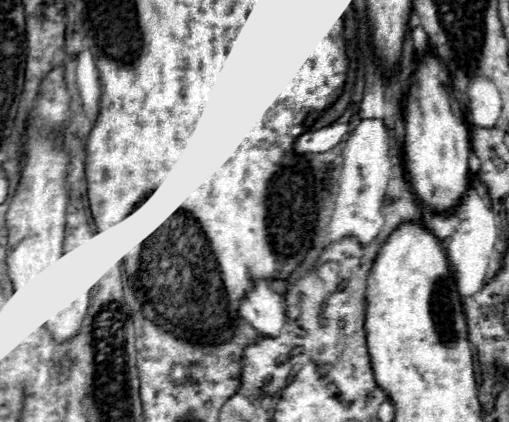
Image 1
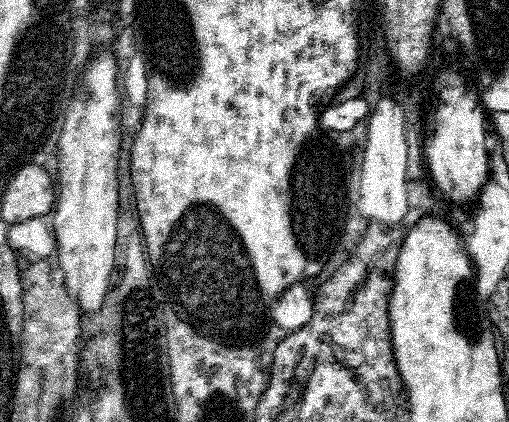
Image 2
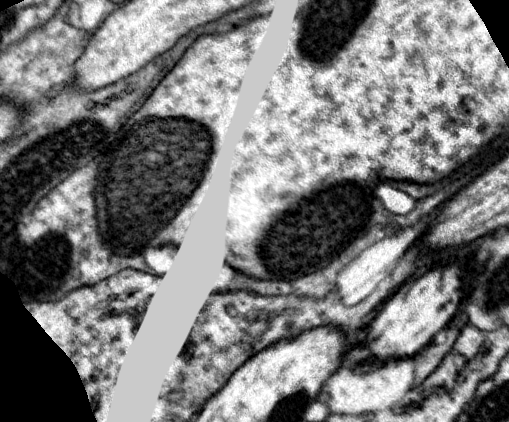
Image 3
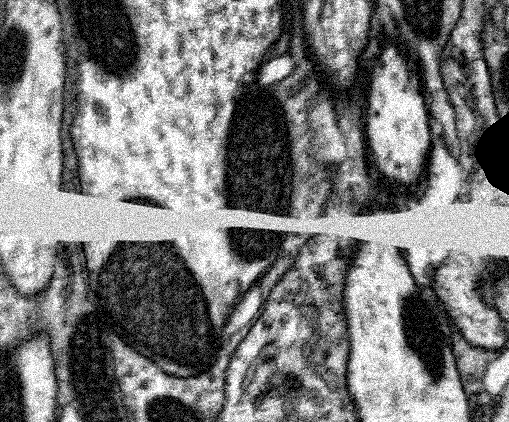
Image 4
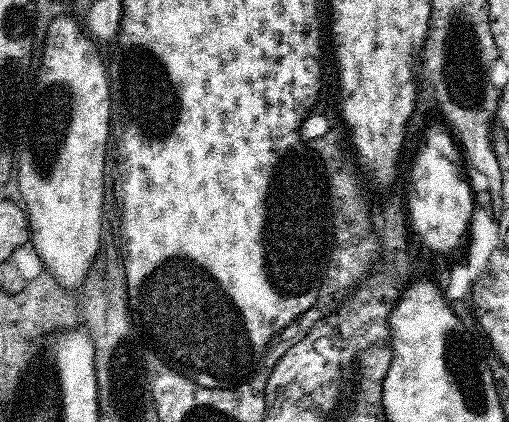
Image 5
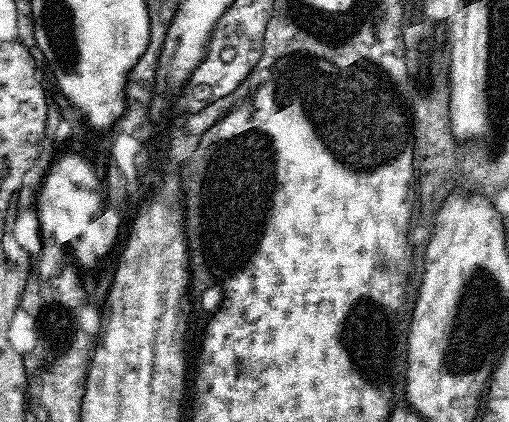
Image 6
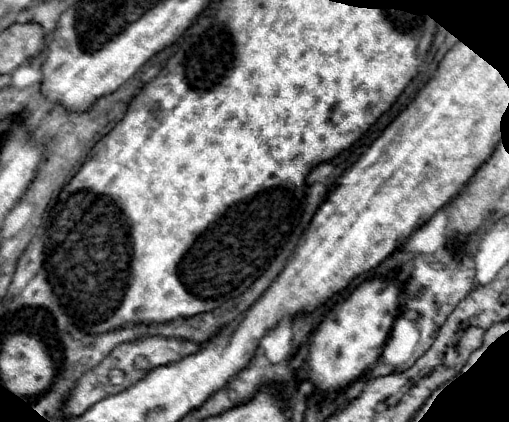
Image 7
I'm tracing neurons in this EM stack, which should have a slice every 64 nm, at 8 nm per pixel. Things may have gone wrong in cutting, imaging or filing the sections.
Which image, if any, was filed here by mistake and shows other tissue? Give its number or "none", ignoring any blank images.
none

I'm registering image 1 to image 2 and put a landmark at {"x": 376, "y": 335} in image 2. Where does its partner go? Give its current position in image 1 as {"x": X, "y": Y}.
{"x": 356, "y": 353}

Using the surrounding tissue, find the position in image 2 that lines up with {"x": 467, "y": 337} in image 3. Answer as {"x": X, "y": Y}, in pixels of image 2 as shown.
{"x": 508, "y": 126}

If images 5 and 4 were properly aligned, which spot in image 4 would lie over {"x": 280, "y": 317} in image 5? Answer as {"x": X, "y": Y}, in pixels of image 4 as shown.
{"x": 241, "y": 293}

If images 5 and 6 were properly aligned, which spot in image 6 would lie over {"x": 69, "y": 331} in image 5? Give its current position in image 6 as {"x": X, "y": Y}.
{"x": 476, "y": 121}

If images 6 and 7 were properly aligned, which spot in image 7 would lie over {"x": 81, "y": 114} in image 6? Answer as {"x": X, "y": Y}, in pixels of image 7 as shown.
{"x": 293, "y": 398}

